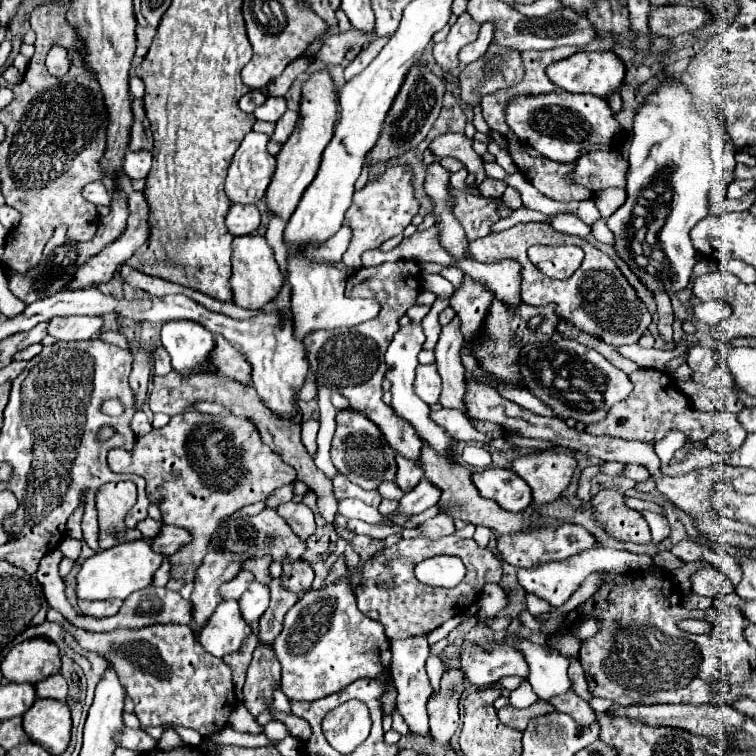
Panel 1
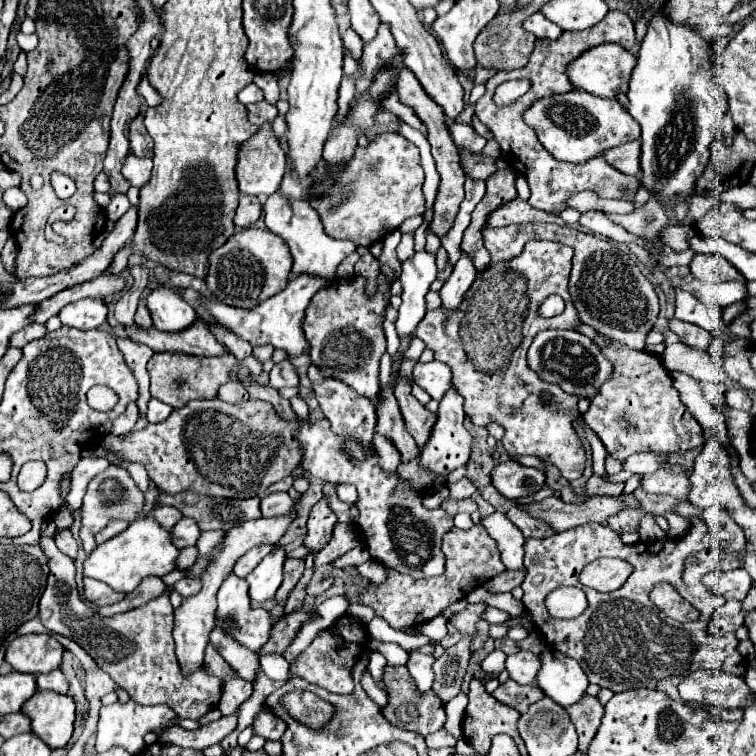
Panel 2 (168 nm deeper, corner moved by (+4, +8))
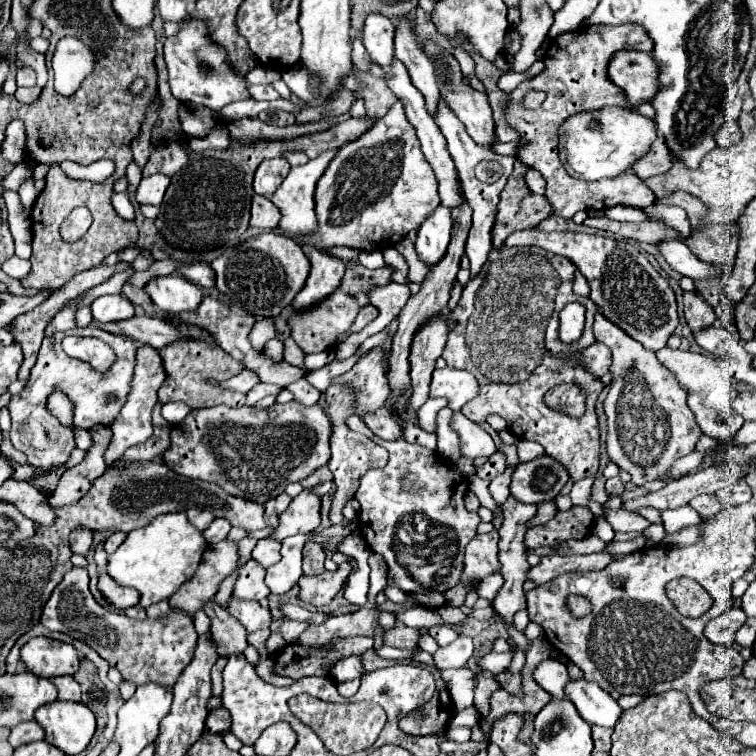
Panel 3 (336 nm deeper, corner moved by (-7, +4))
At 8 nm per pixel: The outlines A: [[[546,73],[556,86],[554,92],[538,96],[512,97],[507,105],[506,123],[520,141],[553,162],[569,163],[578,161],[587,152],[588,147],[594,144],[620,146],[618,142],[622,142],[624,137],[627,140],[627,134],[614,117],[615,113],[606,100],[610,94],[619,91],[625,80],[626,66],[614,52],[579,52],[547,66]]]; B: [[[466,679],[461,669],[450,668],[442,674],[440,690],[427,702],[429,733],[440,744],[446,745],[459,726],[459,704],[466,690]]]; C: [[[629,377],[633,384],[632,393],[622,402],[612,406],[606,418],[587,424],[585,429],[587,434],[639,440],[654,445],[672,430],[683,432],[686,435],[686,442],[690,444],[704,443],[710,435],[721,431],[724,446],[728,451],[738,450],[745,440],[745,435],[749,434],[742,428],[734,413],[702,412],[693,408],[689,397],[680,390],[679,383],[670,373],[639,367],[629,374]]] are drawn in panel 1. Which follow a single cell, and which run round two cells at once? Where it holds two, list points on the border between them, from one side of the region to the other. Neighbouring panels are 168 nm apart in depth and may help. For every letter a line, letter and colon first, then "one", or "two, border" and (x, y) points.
A: two, border (555, 91), (564, 90), (576, 93), (590, 93), (605, 99)
B: one
C: one

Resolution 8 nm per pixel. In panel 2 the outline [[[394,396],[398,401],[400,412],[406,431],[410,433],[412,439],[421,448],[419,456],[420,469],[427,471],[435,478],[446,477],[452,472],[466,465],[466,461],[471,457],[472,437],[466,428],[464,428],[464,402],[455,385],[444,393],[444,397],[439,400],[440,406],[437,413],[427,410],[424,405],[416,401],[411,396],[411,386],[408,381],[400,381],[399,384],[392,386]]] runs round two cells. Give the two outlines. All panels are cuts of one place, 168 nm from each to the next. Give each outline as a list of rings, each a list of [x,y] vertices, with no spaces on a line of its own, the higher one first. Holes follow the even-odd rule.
[[[400,381],[399,384],[392,386],[392,389],[398,401],[406,431],[422,449],[428,442],[429,435],[432,435],[432,427],[436,424],[437,413],[430,412],[424,405],[417,402],[414,396],[411,396],[411,386],[408,381]]]
[[[455,385],[444,393],[444,397],[439,400],[440,406],[437,411],[437,420],[432,427],[432,435],[429,435],[428,442],[421,449],[419,456],[420,469],[427,471],[435,478],[446,477],[452,472],[466,465],[466,461],[471,457],[472,437],[464,428],[464,402]]]

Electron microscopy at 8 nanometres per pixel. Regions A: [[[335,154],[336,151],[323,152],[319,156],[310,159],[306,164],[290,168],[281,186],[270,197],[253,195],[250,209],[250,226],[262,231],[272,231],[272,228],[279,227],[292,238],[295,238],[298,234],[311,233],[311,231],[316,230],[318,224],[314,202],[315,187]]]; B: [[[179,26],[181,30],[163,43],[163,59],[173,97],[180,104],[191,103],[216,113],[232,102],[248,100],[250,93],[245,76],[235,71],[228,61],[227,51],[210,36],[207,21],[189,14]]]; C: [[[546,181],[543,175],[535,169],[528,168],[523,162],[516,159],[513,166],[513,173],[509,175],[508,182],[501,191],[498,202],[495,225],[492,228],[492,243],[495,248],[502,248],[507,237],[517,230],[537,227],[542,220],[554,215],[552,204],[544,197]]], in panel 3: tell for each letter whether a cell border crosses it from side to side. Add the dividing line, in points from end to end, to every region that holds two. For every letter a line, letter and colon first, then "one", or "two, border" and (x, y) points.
A: two, border (270, 197), (270, 201), (280, 211), (281, 216), (277, 224), (278, 226)
B: one
C: two, border (528, 168), (525, 173), (525, 183), (536, 195), (542, 196)

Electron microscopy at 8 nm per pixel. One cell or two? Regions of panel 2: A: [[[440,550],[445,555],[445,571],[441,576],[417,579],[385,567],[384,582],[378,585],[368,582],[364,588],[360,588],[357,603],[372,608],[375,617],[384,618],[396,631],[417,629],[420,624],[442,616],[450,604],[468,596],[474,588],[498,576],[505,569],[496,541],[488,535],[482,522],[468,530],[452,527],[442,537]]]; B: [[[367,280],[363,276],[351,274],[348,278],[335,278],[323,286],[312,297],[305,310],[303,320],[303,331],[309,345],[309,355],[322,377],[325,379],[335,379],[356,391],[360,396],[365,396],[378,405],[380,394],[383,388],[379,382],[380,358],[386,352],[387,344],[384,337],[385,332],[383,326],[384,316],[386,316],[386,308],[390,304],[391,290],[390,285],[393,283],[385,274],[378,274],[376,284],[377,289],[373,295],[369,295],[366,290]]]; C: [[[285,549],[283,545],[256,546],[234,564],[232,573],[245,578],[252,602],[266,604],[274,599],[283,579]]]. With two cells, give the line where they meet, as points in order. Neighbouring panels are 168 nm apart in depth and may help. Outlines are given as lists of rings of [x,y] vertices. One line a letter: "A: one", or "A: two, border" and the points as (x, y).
A: one
B: one
C: two, border (277, 547), (268, 553), (245, 578)

